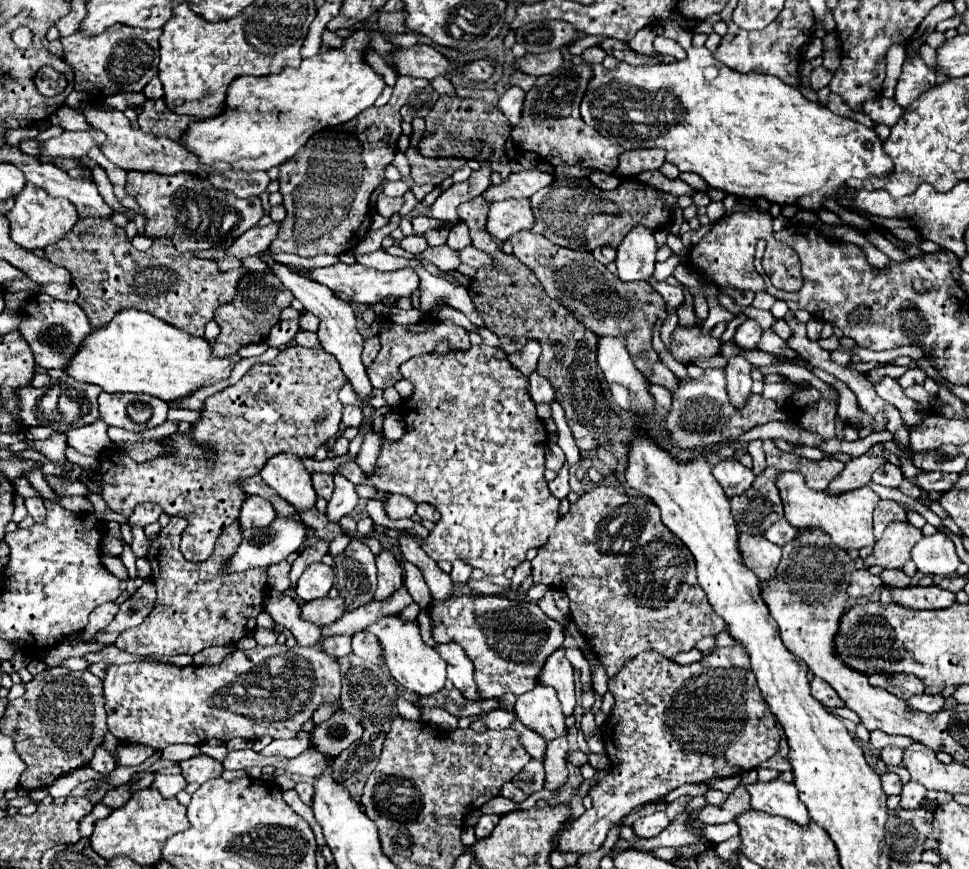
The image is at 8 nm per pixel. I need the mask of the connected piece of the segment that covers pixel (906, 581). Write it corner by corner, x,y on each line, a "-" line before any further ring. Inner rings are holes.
882,571
880,579
888,587
908,587
908,585
912,585
912,579
908,575
904,575
904,571

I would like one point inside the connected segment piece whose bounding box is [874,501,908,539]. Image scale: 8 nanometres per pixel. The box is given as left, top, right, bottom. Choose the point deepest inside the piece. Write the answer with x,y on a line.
886,511

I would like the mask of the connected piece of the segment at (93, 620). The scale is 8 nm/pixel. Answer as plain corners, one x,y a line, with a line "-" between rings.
114,601
96,607
96,609
90,613
90,623
86,625
86,633
84,633
82,639
84,639
84,641
90,641
98,631
102,631
102,629
114,619
114,615
118,613
118,609
120,609
120,605
114,603

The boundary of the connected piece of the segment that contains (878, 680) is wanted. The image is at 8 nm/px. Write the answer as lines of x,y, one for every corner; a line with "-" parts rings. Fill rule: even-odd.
874,673
870,675
870,683
890,691
900,699
908,699
908,695
918,695
924,691
924,683
914,675
896,675
896,673

